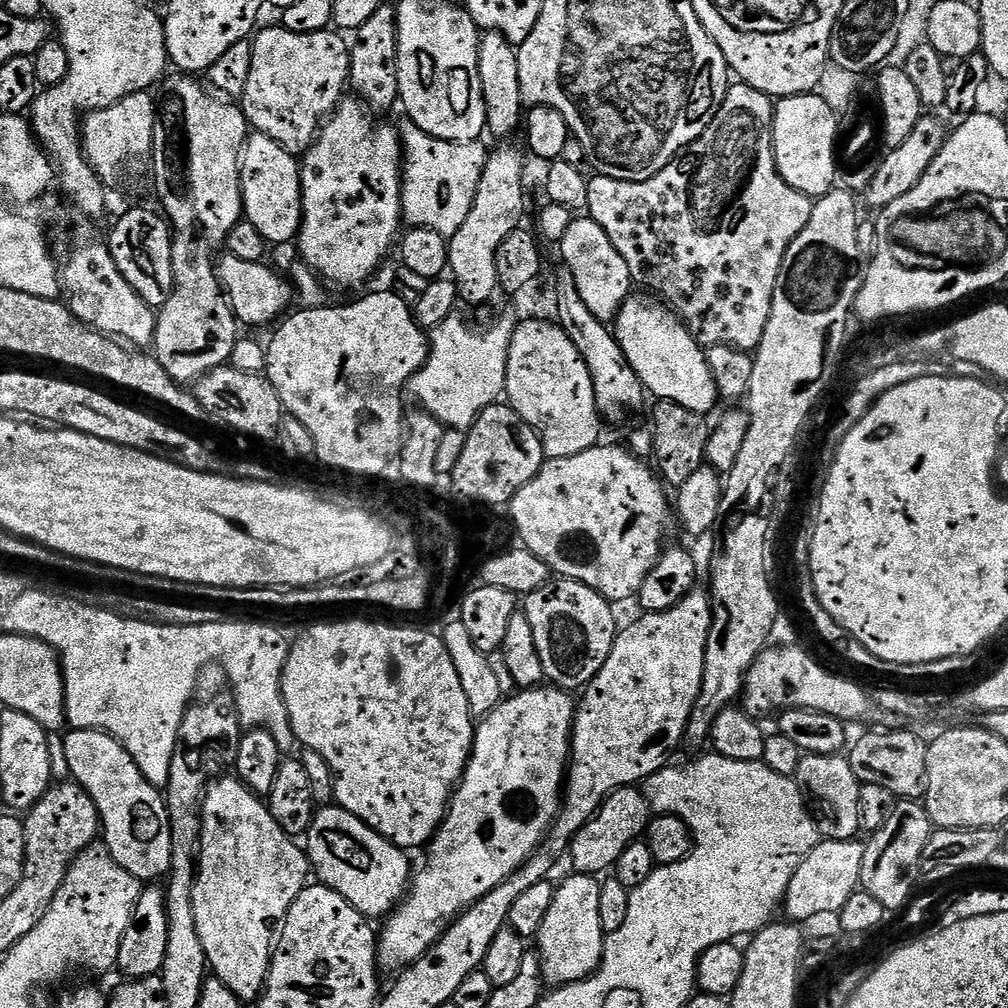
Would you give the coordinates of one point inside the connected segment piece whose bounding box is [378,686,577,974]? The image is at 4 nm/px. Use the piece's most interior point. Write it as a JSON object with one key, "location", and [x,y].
{"location":[511,791]}

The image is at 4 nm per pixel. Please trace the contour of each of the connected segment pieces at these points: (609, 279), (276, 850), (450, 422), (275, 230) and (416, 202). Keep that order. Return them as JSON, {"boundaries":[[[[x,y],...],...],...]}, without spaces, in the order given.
{"boundaries":[[[[591,218],[573,219],[570,230],[566,230],[566,238],[558,245],[558,252],[563,267],[574,274],[574,286],[578,286],[578,294],[582,294],[582,302],[586,302],[590,314],[605,322],[615,321],[620,308],[630,297],[634,281],[630,274],[630,266],[626,266],[626,258],[614,250],[614,242],[606,238],[606,230],[598,226]]],[[[221,775],[213,779],[205,790],[199,811],[198,859],[194,864],[192,881],[194,922],[211,975],[230,986],[239,1000],[259,1001],[272,964],[274,929],[283,921],[288,908],[309,879],[308,857],[305,849],[296,844],[299,843],[286,835],[278,822],[274,822],[267,803],[235,775]]],[[[504,312],[489,328],[471,328],[460,314],[446,318],[431,329],[428,357],[410,381],[415,403],[448,430],[467,430],[490,405],[505,395],[506,366],[510,338],[518,316]]],[[[253,131],[240,154],[240,193],[244,199],[244,216],[262,234],[269,245],[293,243],[300,234],[300,160],[288,152],[274,138]]],[[[404,122],[398,131],[402,141],[402,183],[400,197],[402,198],[402,220],[405,225],[413,228],[429,228],[438,230],[438,234],[452,237],[466,222],[470,210],[474,206],[474,198],[478,194],[478,182],[482,182],[482,170],[490,158],[490,152],[483,148],[480,140],[467,140],[464,144],[439,140],[426,134],[418,125]]]]}

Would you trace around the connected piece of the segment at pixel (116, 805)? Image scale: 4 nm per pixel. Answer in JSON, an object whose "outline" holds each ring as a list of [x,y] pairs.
{"outline":[[[76,728],[69,729],[63,737],[68,773],[91,796],[99,812],[102,842],[108,853],[118,866],[122,866],[138,881],[156,882],[160,877],[163,879],[172,867],[172,831],[163,793],[138,770],[138,764],[134,762],[130,752],[108,732]]]}

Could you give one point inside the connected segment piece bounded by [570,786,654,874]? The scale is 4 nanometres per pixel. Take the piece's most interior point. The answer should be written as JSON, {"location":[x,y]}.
{"location":[623,818]}

